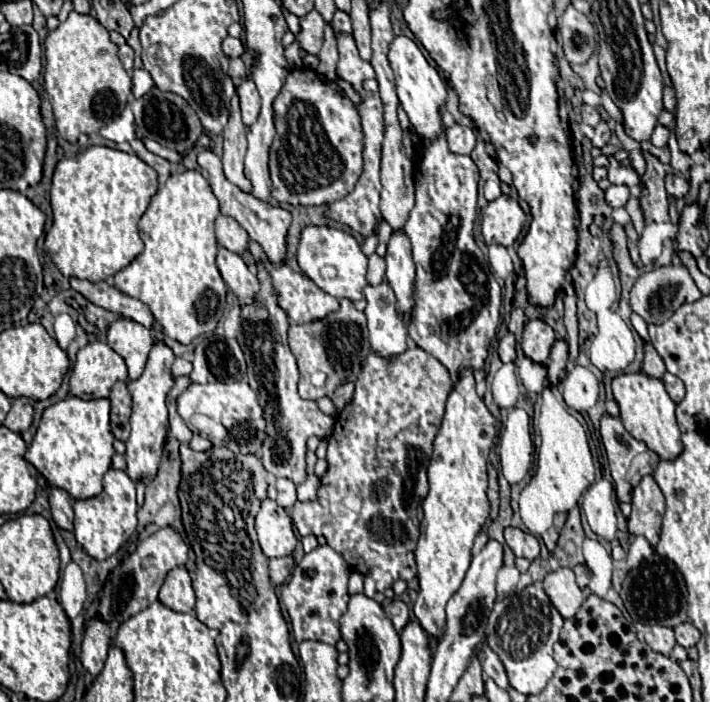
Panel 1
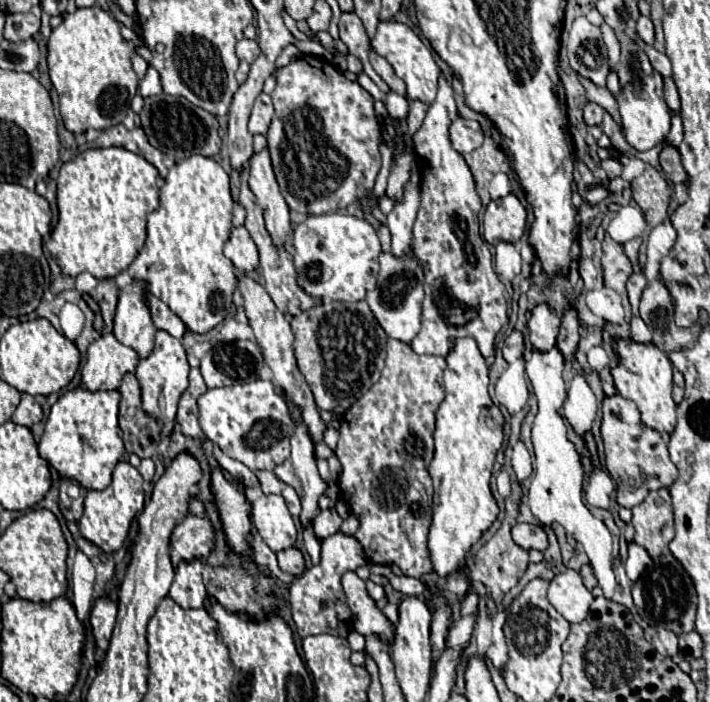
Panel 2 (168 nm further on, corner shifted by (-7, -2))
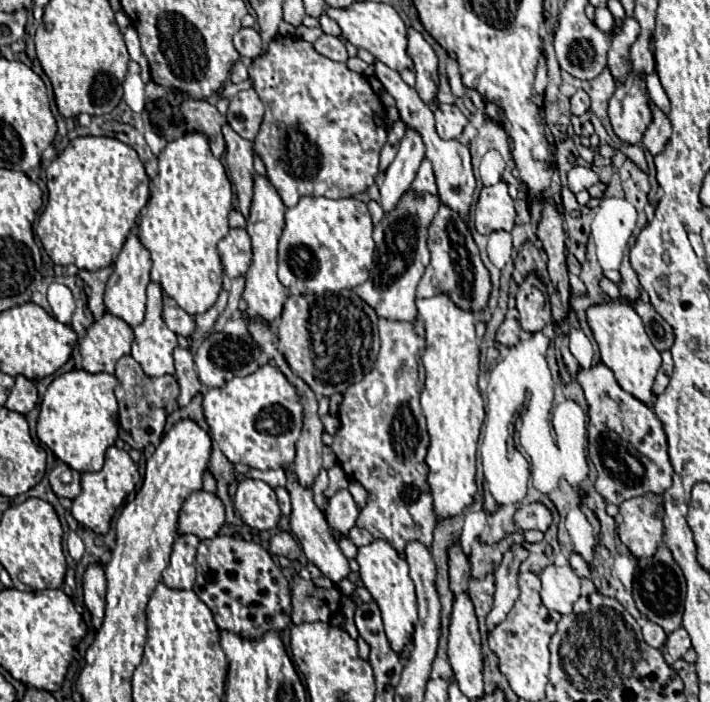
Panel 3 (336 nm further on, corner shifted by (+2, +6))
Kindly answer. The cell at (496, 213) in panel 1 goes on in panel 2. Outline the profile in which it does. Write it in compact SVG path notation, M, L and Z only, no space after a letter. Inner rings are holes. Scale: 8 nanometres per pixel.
M506 195L498 201L490 201L484 213L484 239L490 245L516 243L526 229L526 209L516 195Z

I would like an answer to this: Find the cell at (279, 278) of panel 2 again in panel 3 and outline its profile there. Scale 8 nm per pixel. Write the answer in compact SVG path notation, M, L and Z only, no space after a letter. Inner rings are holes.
M223 125L223 135L227 143L225 159L229 167L229 177L235 185L237 199L239 199L239 211L249 217L251 197L253 197L253 143L245 141L229 125Z

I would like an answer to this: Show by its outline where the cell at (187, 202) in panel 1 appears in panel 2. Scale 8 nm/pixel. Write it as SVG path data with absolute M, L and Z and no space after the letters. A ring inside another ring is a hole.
M194 155L176 163L160 189L160 207L148 215L146 243L134 263L128 267L128 275L136 281L144 281L148 293L164 301L192 333L208 333L224 321L232 307L232 293L238 279L232 261L222 253L232 229L232 205L234 201L230 193L230 179L214 159Z

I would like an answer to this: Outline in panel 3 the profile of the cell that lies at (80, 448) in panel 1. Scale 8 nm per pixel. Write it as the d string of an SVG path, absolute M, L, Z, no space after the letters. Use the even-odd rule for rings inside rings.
M73 369L69 373L63 373L51 381L47 387L47 393L41 401L41 413L37 421L37 437L41 443L45 443L55 457L59 457L69 467L77 469L79 473L87 471L99 471L103 467L105 451L107 447L115 445L117 431L119 431L119 415L117 415L117 399L115 389L117 379L111 373L87 373L85 369Z

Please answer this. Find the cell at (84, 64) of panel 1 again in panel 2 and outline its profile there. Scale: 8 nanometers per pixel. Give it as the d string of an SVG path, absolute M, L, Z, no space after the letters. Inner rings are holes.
M98 5L76 9L52 31L48 39L48 69L60 97L64 127L70 133L110 129L126 117L138 91L138 77L130 63L132 51L134 45L120 35L120 23Z

